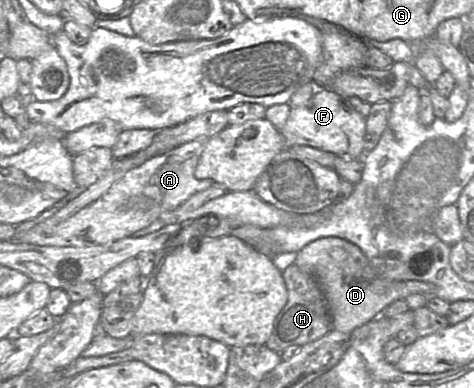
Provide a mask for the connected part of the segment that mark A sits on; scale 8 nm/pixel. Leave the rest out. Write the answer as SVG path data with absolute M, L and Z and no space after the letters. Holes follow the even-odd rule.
M205 140L189 141L148 159L142 165L129 170L91 205L55 226L41 222L28 231L20 232L17 235L18 241L40 246L67 247L103 245L132 236L159 219L162 214L178 208L196 192L206 190L215 184L211 179L197 179L194 175ZM139 197L150 198L156 204L149 209L133 209L132 202Z

